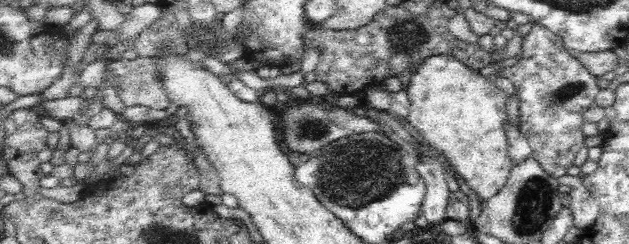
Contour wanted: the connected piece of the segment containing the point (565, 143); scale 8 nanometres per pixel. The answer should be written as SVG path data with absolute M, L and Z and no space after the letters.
M531 23L528 34L523 36L521 50L521 58L513 66L503 67L501 75L511 80L515 86L515 94L520 100L519 130L529 141L531 156L549 176L561 180L567 174L567 170L573 166L576 154L585 146L587 137L581 130L585 124L583 115L594 105L594 98L598 96L600 87L596 83L597 76L594 76L574 55L570 54L559 36L540 23Z

